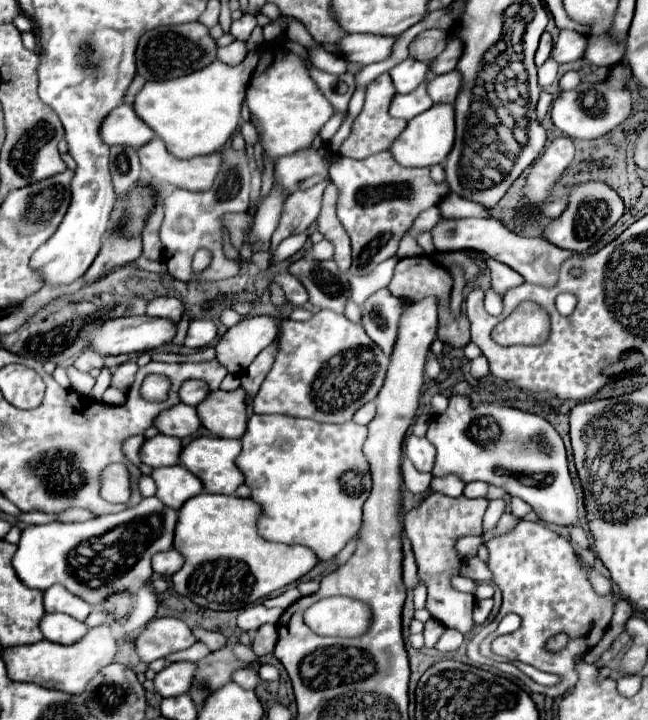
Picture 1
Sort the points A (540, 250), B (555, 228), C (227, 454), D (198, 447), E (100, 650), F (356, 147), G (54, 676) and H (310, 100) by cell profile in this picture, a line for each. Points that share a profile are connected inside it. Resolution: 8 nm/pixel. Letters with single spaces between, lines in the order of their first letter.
A
B
C D
E G
F
H

